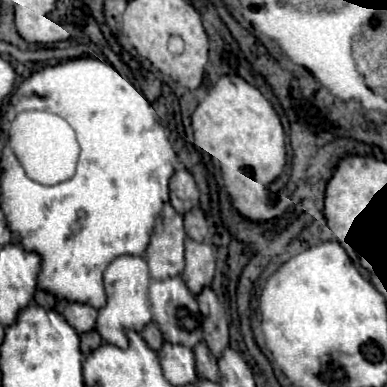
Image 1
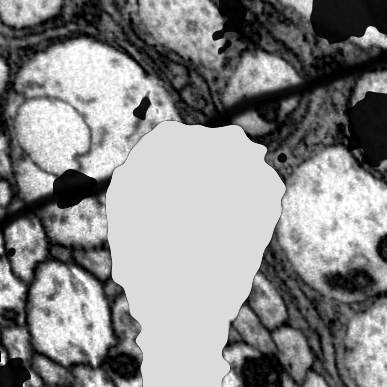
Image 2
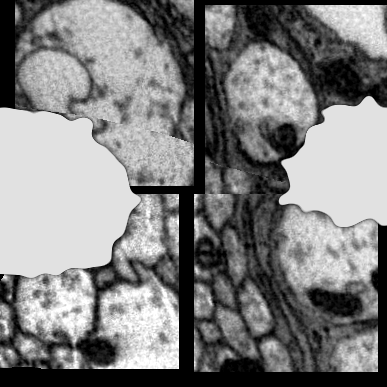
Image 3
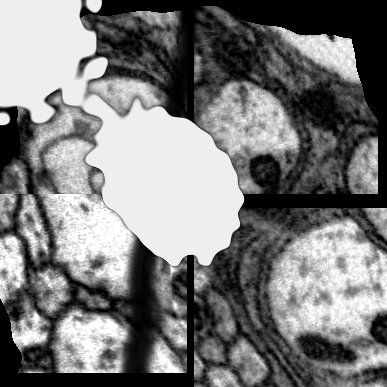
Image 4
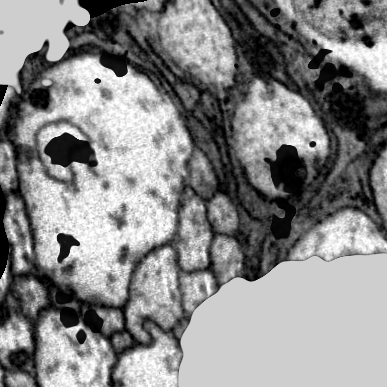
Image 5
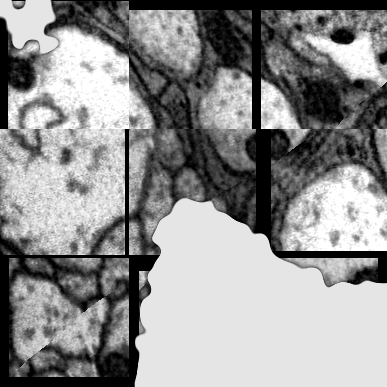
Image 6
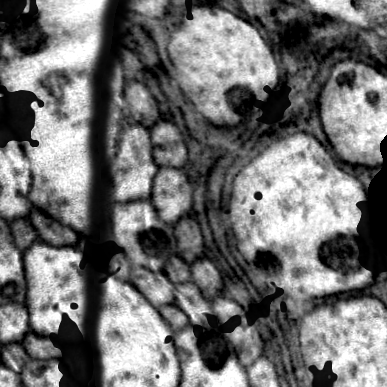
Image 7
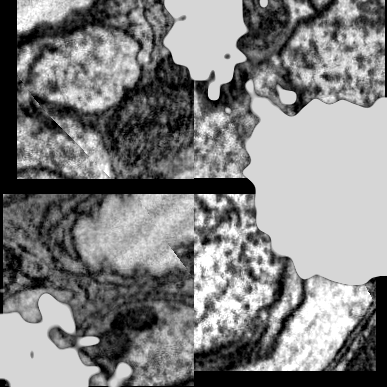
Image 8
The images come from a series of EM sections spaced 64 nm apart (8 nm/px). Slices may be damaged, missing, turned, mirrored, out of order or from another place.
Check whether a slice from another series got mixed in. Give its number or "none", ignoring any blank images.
8

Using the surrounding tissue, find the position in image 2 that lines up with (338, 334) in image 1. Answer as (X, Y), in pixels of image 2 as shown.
(360, 239)

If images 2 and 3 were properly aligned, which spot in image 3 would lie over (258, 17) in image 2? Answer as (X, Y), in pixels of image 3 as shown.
(273, 10)

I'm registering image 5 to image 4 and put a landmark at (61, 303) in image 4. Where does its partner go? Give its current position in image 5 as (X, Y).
(43, 308)

